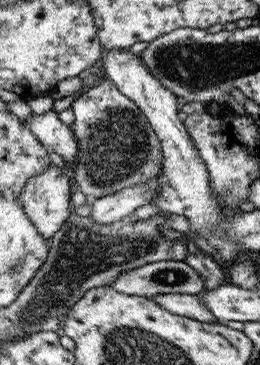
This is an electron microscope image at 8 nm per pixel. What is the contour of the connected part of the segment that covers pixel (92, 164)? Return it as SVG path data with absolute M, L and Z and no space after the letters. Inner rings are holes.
M101 78L91 86L85 87L71 104L70 110L73 114L73 122L69 127L77 143L76 155L69 165L73 189L79 190L84 196L97 199L119 192L128 186L145 182L158 174L162 164L162 152L158 138L139 108L126 96L123 96L111 81Z

